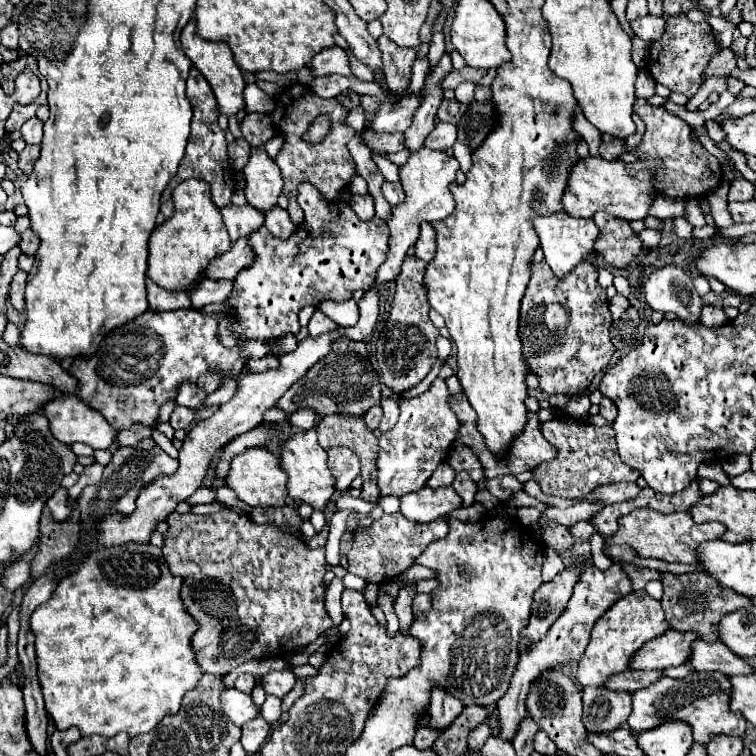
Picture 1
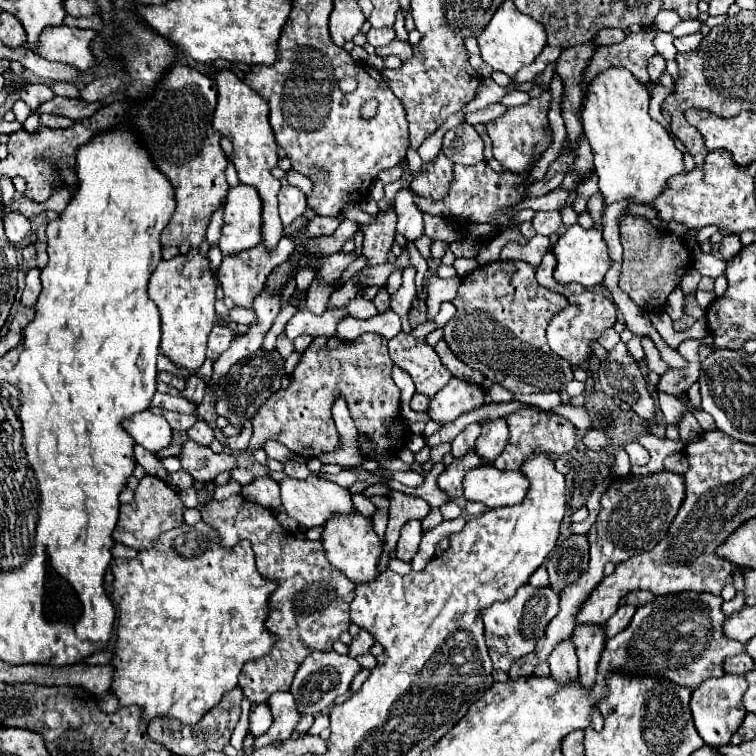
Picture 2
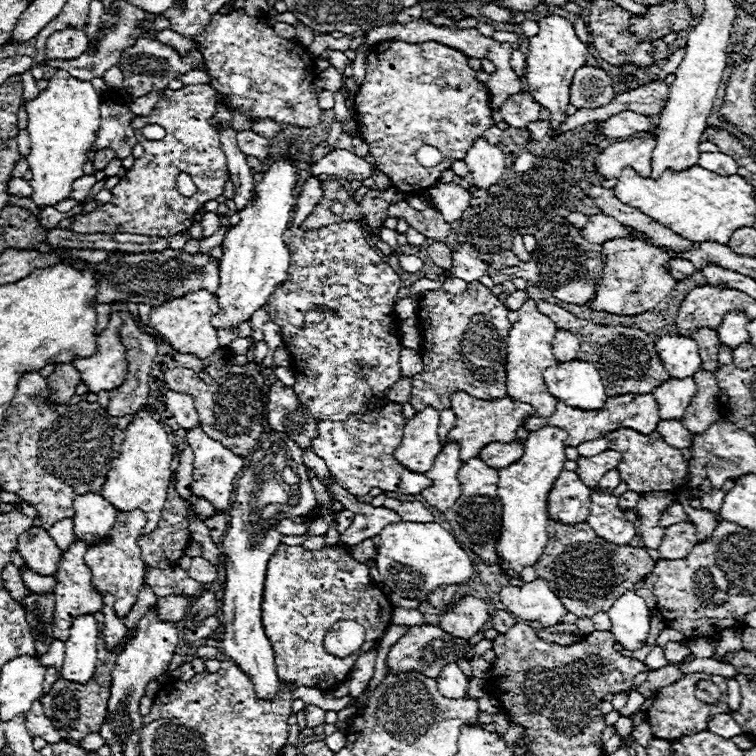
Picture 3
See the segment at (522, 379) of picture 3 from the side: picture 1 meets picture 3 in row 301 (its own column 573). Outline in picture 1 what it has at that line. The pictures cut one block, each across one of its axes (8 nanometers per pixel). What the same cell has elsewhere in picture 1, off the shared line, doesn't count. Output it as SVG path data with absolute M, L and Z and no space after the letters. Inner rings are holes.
M578 522L578 524L574 524L574 526L570 528L570 532L572 532L574 536L578 536L578 538L588 540L588 538L590 538L590 534L594 534L596 530L592 528L592 524L590 524L590 522Z

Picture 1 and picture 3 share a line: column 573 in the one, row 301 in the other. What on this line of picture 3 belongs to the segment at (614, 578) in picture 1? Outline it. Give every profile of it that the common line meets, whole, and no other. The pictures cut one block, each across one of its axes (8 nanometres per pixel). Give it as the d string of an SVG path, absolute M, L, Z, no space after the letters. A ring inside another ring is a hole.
M626 238L608 240L602 244L602 256L604 256L602 282L598 284L596 300L588 304L594 310L604 310L620 316L636 316L656 308L656 304L666 300L676 290L678 280L674 280L672 274L666 270L672 258L664 250L644 240L626 240Z

